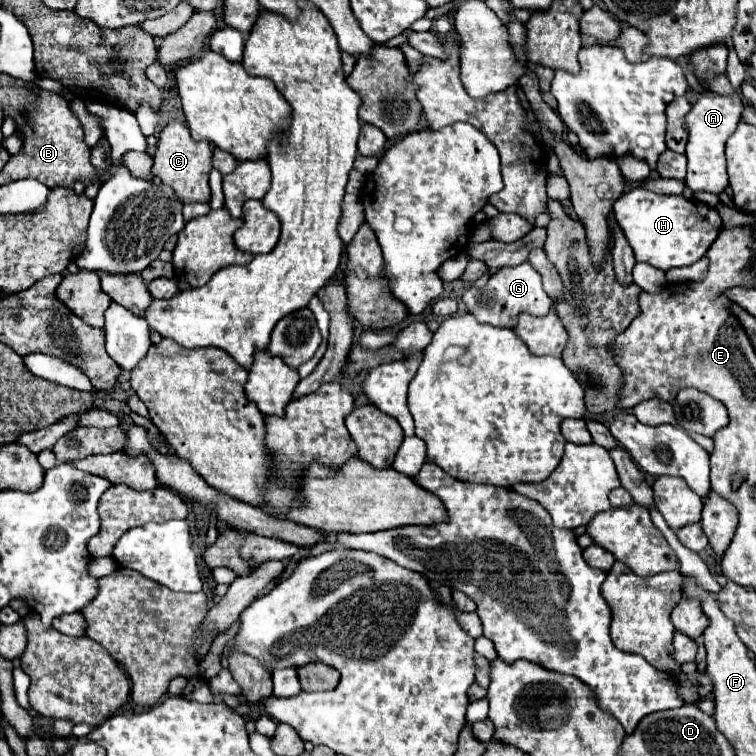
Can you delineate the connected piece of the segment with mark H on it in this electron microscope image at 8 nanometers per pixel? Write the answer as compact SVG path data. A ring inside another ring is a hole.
M643 187L623 193L617 199L613 213L635 259L661 271L697 263L717 239L723 225L717 210L702 202L687 201L683 195L659 195Z

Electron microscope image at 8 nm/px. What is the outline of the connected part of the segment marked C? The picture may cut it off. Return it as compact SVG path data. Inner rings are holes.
M169 121L157 141L157 153L155 153L155 163L153 163L153 175L159 177L165 185L175 189L175 195L183 203L193 203L201 201L207 203L211 189L209 189L209 173L211 173L211 143L209 141L193 141L189 127L181 121Z

